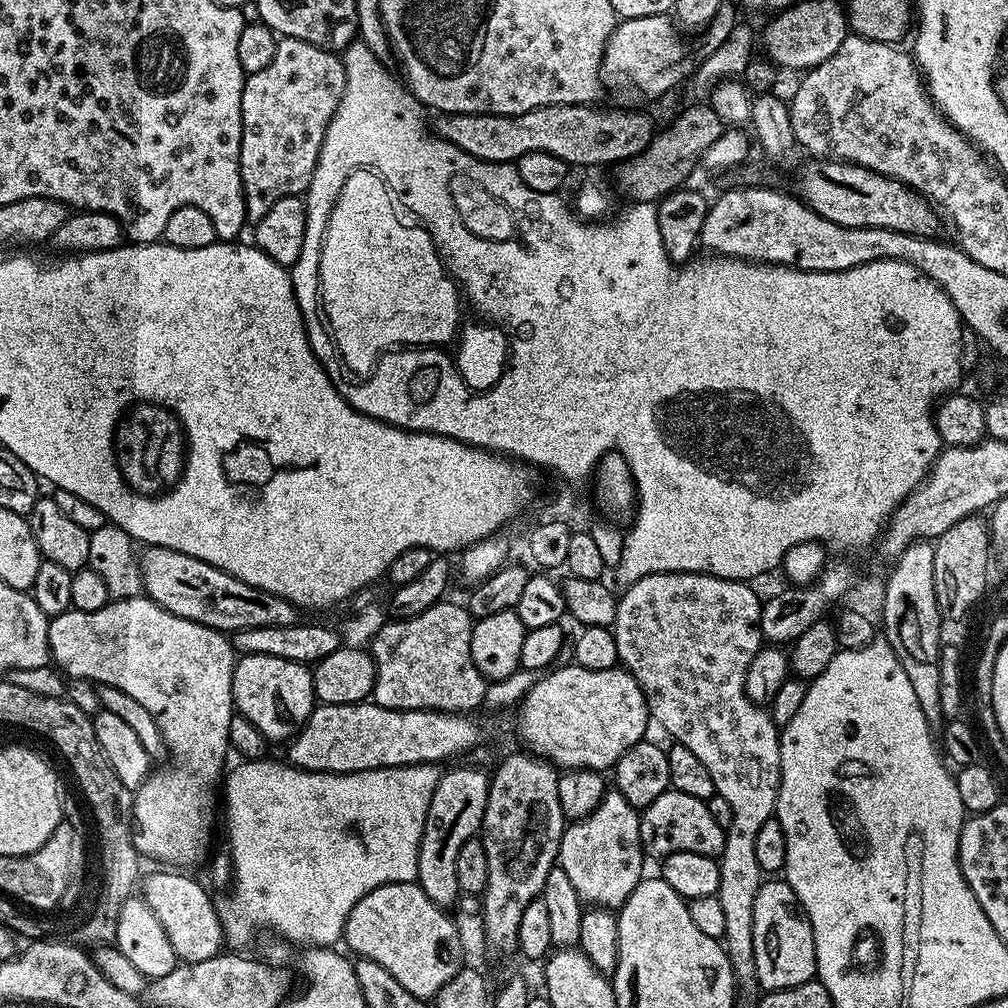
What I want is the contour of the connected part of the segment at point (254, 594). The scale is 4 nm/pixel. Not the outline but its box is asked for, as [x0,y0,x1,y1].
[138,546,298,634]

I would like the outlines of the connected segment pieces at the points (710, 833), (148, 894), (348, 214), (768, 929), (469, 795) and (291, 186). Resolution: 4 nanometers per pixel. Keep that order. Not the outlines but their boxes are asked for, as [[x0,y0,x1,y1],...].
[[640,790,725,858],[142,870,225,964],[320,168,462,378],[754,878,816,992],[415,768,489,906],[240,36,346,221]]

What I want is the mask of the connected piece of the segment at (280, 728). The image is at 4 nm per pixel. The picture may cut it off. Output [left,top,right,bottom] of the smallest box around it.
[232,654,318,742]

